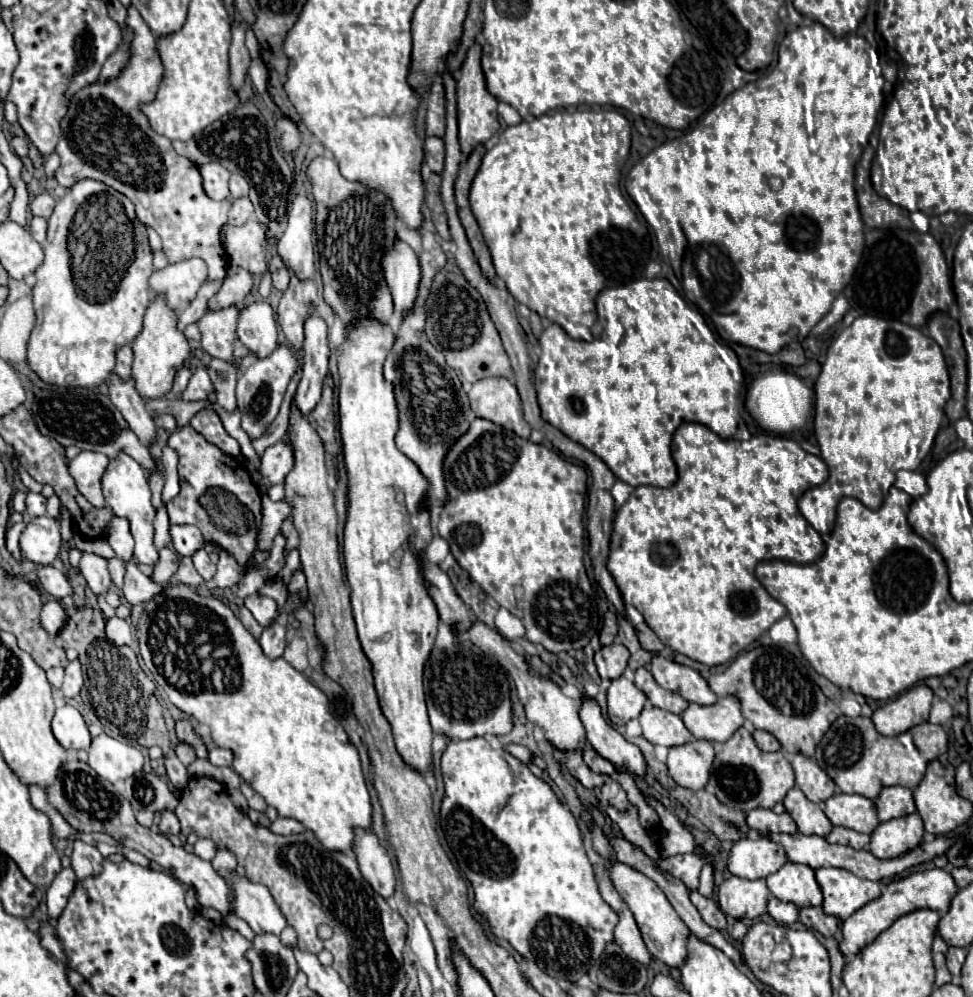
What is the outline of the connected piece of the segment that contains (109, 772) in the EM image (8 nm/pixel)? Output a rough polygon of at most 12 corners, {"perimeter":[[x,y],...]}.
{"perimeter":[[109,735],[89,747],[89,765],[117,783],[143,769],[143,753]]}

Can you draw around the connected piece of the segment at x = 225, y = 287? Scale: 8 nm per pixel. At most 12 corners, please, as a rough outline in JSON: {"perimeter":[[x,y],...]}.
{"perimeter":[[231,267],[209,311],[241,305],[253,287],[253,277]]}

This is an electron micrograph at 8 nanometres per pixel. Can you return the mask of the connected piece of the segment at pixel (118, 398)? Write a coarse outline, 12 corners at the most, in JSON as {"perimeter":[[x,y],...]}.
{"perimeter":[[109,377],[109,397],[129,429],[151,447],[157,425],[133,379]]}

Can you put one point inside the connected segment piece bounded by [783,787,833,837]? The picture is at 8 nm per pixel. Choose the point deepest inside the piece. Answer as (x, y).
(810, 819)

